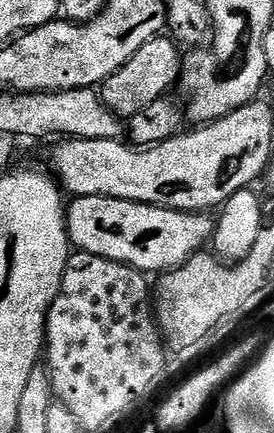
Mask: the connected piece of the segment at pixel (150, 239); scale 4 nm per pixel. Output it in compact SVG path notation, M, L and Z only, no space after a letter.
M77 195L67 204L68 242L91 255L113 259L145 273L181 267L211 240L214 219L208 213L173 211L152 203L131 203L105 195Z

